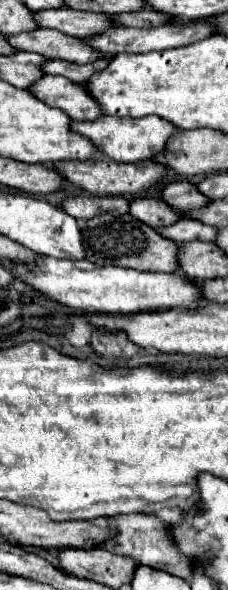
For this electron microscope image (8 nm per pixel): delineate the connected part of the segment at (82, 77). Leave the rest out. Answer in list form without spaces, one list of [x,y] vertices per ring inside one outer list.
[[[100,58],[92,64],[70,64],[70,62],[62,62],[62,60],[48,60],[48,64],[44,64],[44,74],[56,74],[56,76],[64,76],[68,80],[72,80],[74,84],[84,84],[92,74],[104,70],[108,64],[106,58]]]

